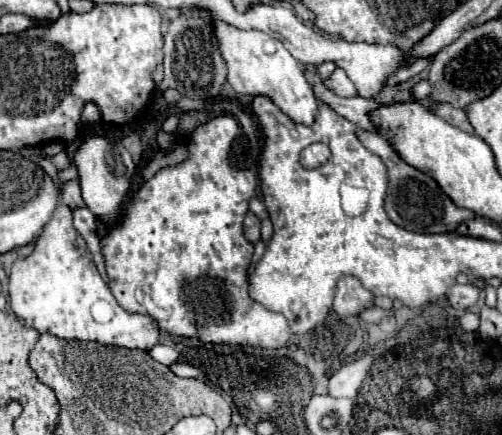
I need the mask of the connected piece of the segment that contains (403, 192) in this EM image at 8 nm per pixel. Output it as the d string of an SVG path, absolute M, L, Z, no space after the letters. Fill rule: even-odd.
M357 129L357 139L373 153L377 153L385 165L387 165L387 171L389 171L389 189L387 189L387 197L385 197L385 211L389 215L389 219L403 227L403 229L409 229L409 231L415 231L415 233L449 233L453 231L459 223L463 221L469 221L475 217L473 211L469 209L461 209L457 207L443 191L441 187L425 173L417 171L415 167L407 165L399 153L393 149L393 145L383 137L383 135L377 135L377 133L369 133L369 131L363 131L363 129Z

